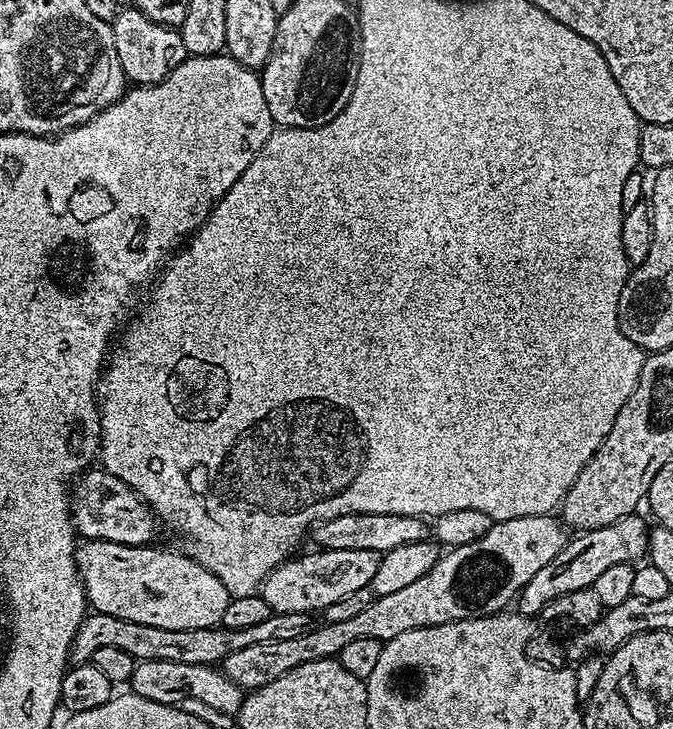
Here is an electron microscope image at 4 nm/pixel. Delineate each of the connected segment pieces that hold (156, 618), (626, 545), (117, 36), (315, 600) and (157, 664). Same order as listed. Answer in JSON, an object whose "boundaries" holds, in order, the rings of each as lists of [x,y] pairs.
{"boundaries":[[[[84,540],[76,549],[76,568],[84,583],[84,593],[92,612],[114,614],[126,622],[142,622],[146,626],[162,626],[162,630],[198,630],[215,628],[221,623],[230,601],[226,586],[210,574],[191,556],[180,552],[167,552],[157,546],[119,544],[105,540]]],[[[640,514],[623,516],[610,526],[573,535],[558,554],[558,558],[553,558],[546,566],[542,566],[542,570],[538,570],[538,574],[534,574],[530,582],[526,582],[526,586],[514,601],[515,607],[524,616],[539,617],[543,613],[544,605],[554,598],[562,598],[562,594],[574,594],[574,590],[592,587],[592,583],[609,566],[635,565],[643,561],[648,555],[650,539],[650,524],[645,520]]],[[[129,6],[117,11],[116,19],[112,21],[111,26],[114,46],[118,46],[118,62],[122,62],[125,77],[133,85],[160,84],[189,57],[177,29],[150,22],[150,18],[146,18],[146,14],[142,14],[137,8]]],[[[312,550],[309,556],[299,556],[285,560],[263,582],[262,595],[272,612],[323,613],[330,602],[369,587],[380,565],[380,556],[370,550]]],[[[138,660],[130,681],[131,695],[150,698],[150,702],[180,706],[188,698],[196,698],[216,710],[239,713],[244,704],[245,689],[239,688],[219,668],[210,664],[187,664],[165,660]]]]}

